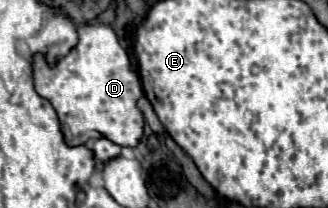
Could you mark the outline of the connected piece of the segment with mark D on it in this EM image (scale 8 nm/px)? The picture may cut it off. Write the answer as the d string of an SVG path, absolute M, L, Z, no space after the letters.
M76 24L76 30L78 44L56 64L50 64L40 52L34 54L32 74L36 92L54 106L68 146L82 146L92 138L108 138L122 148L136 148L144 138L146 120L138 108L138 98L144 92L138 74L130 68L126 50L110 26Z

